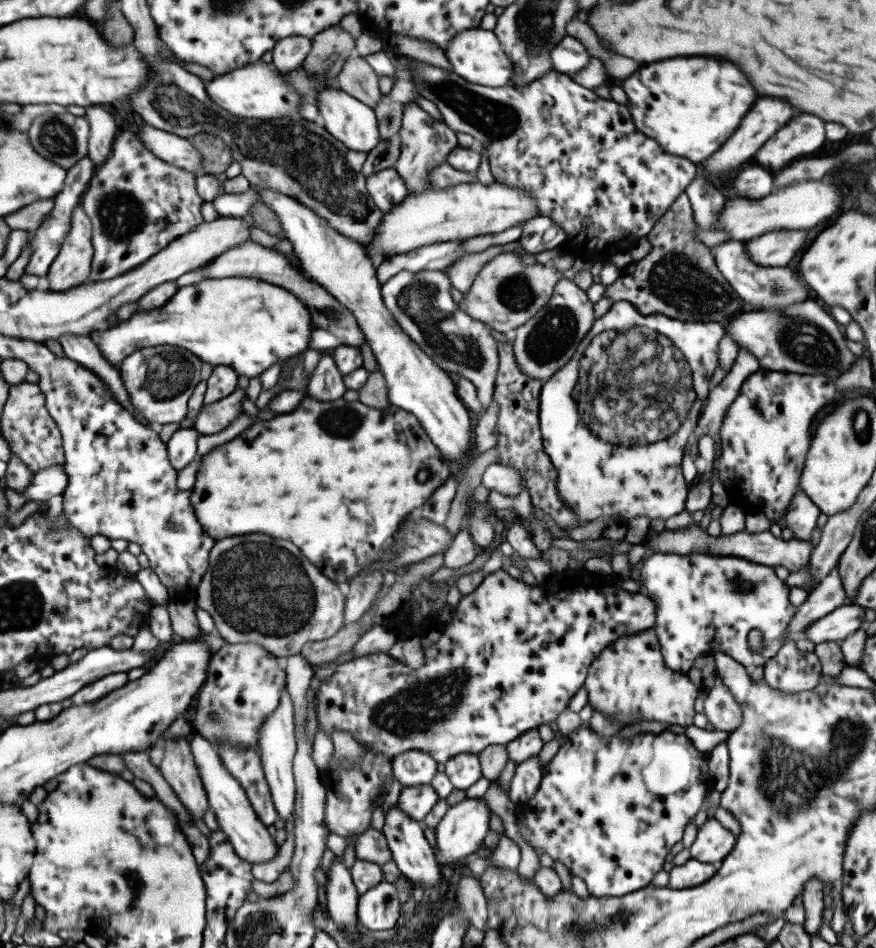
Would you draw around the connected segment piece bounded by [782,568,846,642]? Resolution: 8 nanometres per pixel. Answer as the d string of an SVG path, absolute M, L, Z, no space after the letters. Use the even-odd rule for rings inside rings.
M832 568L814 589L805 597L803 604L795 608L792 619L788 622L786 633L782 636L785 641L803 638L802 630L825 614L829 614L846 603L844 588L836 568Z

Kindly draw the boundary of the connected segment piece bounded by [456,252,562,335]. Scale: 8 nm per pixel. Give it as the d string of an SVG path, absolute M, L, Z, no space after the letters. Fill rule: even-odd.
M501 252L480 268L468 291L456 305L474 321L480 321L494 331L510 335L549 300L553 287L561 279L562 272L550 263L526 265L513 252Z

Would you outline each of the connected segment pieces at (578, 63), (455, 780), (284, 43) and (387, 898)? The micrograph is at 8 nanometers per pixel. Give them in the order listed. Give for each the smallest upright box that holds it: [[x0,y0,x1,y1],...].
[[549,35,589,76],[443,752,482,791],[271,36,312,72],[356,882,399,930]]

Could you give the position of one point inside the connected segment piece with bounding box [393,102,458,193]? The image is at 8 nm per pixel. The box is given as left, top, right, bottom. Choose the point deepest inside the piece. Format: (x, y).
(424, 142)

